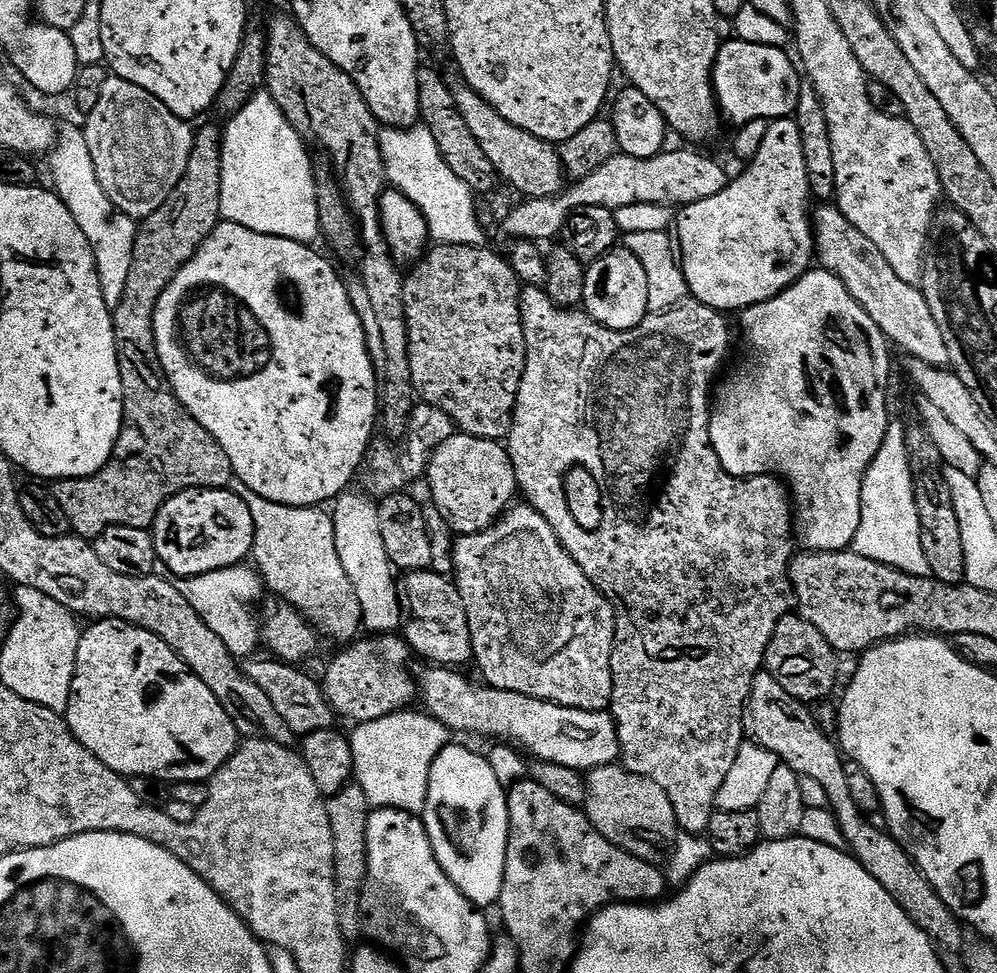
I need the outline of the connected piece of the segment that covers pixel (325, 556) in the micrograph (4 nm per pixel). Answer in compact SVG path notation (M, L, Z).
M233 479L230 488L246 506L250 506L254 518L251 559L260 567L272 591L269 593L297 608L317 633L328 632L332 640L355 641L361 635L360 627L365 621L362 606L358 606L358 594L354 594L354 586L350 586L350 578L346 578L342 558L338 558L331 515L320 506L295 508L275 504L254 494L254 490L241 480Z

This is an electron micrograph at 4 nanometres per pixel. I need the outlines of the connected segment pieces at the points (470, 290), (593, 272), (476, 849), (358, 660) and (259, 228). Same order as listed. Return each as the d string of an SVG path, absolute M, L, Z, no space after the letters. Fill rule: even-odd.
M436 244L435 246L429 247L428 251L424 253L424 258L419 260L411 271L409 271L412 273L407 273L407 275L404 276L404 305L406 306L406 330L410 334L410 378L412 379L412 385L414 386L417 397L419 397L423 403L429 404L430 406L438 406L438 410L446 410L446 414L450 414L450 418L456 423L457 429L466 433L468 436L477 436L478 438L504 442L507 441L508 432L512 429L512 411L516 405L518 386L522 382L522 374L526 366L526 338L522 330L522 314L520 313L520 293L522 291L522 285L519 278L514 274L512 267L508 265L507 259L505 259L501 253L499 256L498 253L491 252L489 248L488 246L480 247L478 245L452 244Z
M617 246L587 265L584 274L583 311L610 330L630 330L649 315L646 270L627 248Z
M456 742L449 743L434 758L428 783L428 797L422 813L424 828L432 843L436 861L442 870L458 886L458 890L473 906L484 910L487 904L495 905L500 898L504 867L506 866L506 846L508 845L508 793L500 784L497 775L490 768L487 755L471 752Z
M376 634L371 637L373 640L357 639L349 643L345 652L340 652L328 664L328 669L324 672L322 687L324 696L328 700L329 706L337 717L345 716L356 724L365 724L371 720L377 720L383 716L389 716L391 712L398 712L409 707L408 704L418 696L418 684L408 673L408 659L413 659L414 653L408 647L407 640L396 634Z
M267 90L256 93L246 101L223 125L220 142L220 214L229 224L246 226L258 234L270 234L278 238L293 240L299 244L315 245L321 239L318 218L316 186L318 176L312 173L312 160L304 149L305 137L282 114L278 102Z

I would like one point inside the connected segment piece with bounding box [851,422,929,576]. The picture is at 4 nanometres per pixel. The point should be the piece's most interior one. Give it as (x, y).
(889, 532)

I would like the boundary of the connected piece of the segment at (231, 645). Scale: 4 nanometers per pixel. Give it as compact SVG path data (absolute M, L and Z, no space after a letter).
M236 564L232 568L214 570L201 576L185 576L175 581L182 598L186 598L186 602L190 602L194 610L198 610L206 626L210 626L210 630L214 630L214 634L222 638L226 650L230 650L230 654L237 658L251 657L255 653L252 651L262 644L262 624L258 619L257 604L265 593L263 594L264 588L260 585L259 574L248 567Z

